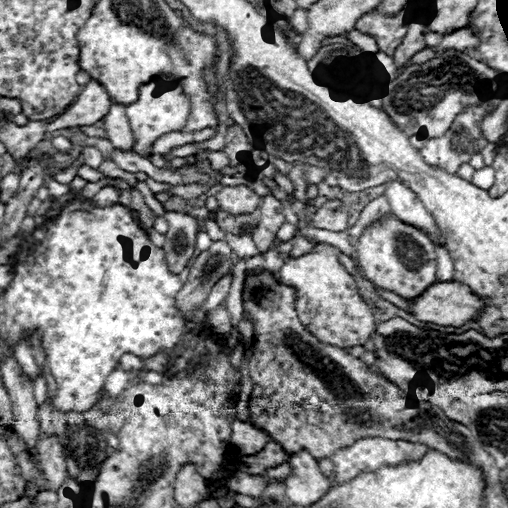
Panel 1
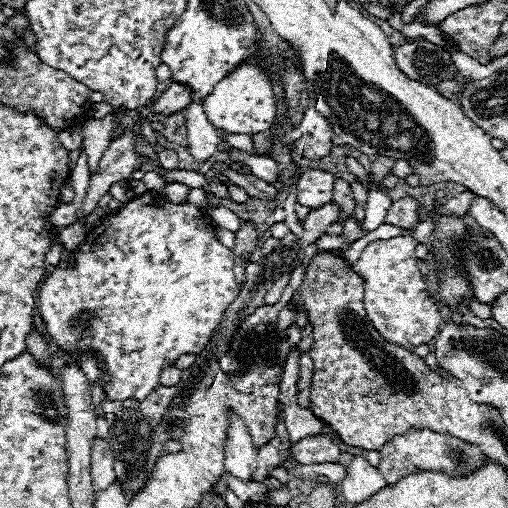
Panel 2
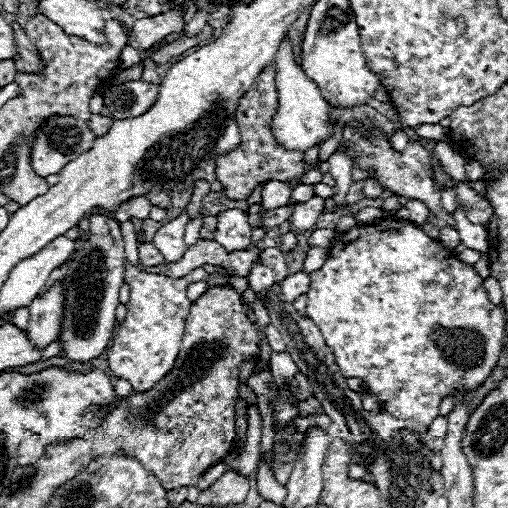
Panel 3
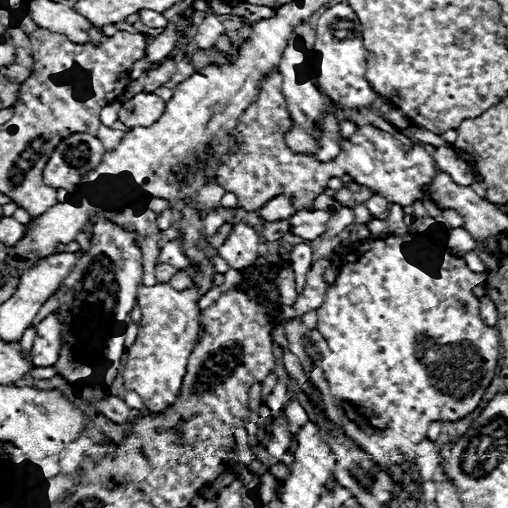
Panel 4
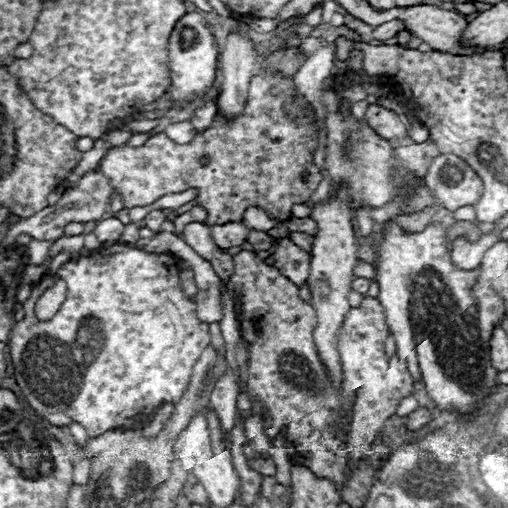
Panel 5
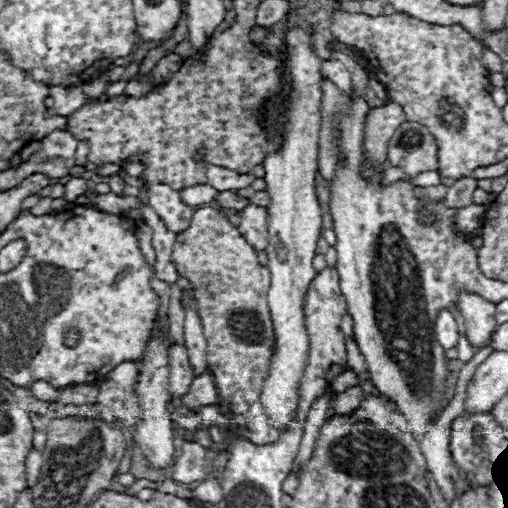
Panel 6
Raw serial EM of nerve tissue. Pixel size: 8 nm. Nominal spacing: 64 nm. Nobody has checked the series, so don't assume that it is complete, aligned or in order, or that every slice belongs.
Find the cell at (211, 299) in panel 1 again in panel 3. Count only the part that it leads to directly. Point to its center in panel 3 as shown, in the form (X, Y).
(275, 341)

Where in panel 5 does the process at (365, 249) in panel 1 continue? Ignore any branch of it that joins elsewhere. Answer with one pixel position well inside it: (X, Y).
(502, 348)

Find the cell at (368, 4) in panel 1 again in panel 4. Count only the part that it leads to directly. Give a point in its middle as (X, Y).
(57, 18)

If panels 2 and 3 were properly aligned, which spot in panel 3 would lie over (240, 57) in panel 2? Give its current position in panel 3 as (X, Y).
(305, 78)

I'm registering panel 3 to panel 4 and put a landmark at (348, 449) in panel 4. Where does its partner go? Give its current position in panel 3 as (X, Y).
(356, 429)

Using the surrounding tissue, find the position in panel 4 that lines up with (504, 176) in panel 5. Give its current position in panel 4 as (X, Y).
(27, 159)

